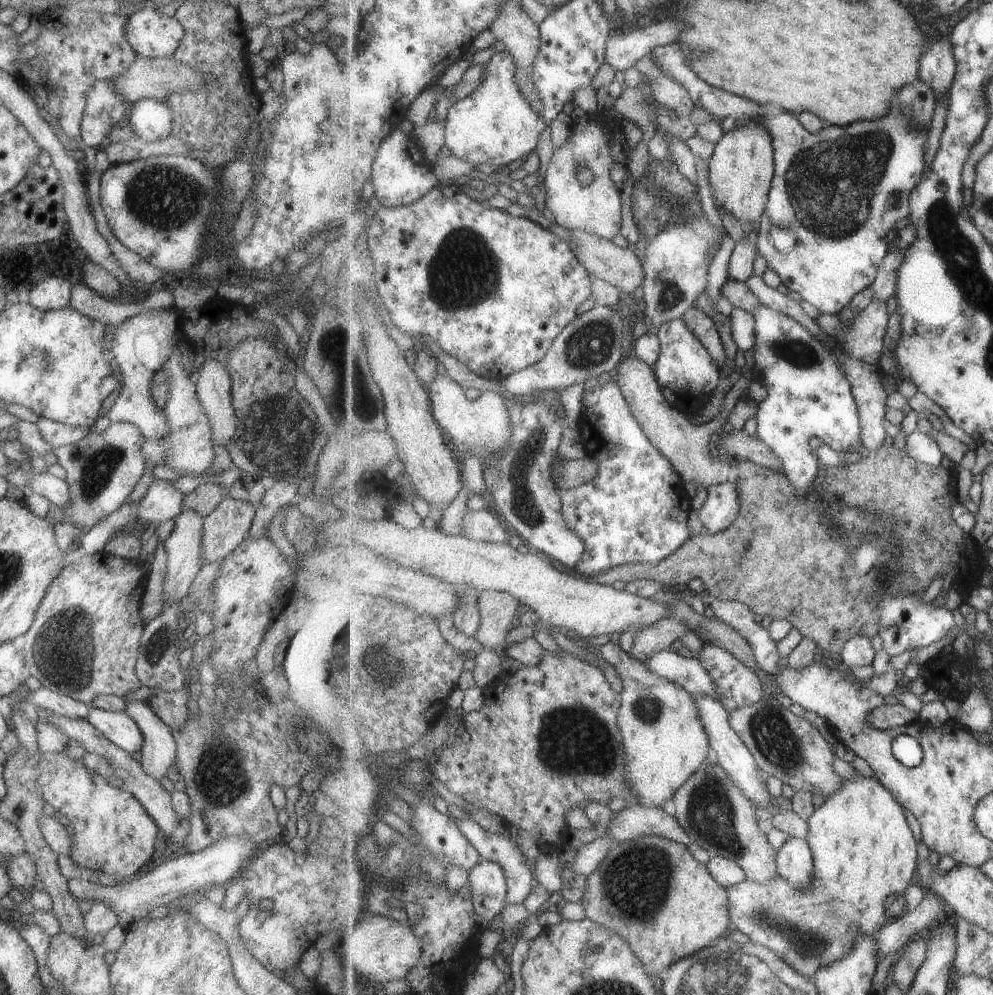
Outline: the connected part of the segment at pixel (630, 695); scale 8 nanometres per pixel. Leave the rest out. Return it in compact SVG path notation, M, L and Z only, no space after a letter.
M614 637L600 649L605 660L611 663L624 679L623 706L619 723L628 752L628 782L632 784L639 803L662 808L668 800L675 798L677 790L684 787L706 761L714 757L710 733L702 720L697 695L688 692L684 686L676 684L673 680L662 678L658 672L648 668L646 662L638 660L631 652L622 648L618 637Z

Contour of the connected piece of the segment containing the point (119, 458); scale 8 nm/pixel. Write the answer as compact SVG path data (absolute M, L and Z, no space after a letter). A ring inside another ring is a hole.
M120 421L110 422L104 431L92 431L78 442L52 448L59 464L66 471L66 484L70 488L70 502L66 504L66 508L62 508L62 523L72 523L78 531L81 527L81 533L74 542L80 544L84 535L98 522L118 510L126 502L140 477L148 471L146 460L142 456L144 441L144 435L138 426Z

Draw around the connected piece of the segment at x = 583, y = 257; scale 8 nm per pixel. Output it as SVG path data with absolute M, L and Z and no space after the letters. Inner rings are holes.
M568 228L568 232L576 238L576 244L572 244L574 252L578 253L579 260L586 265L594 280L604 279L611 282L631 297L633 297L634 292L638 292L640 288L645 286L647 274L637 250L620 247L612 240L602 238L594 232L586 232L582 228Z

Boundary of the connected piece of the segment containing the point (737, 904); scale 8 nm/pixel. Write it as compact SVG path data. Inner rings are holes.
M860 770L855 772L854 780L850 781L846 779L846 786L842 788L840 792L833 794L830 798L821 806L818 807L814 816L810 821L810 834L807 840L812 845L816 870L814 872L812 884L808 890L798 890L794 884L790 884L782 874L778 874L776 878L770 880L768 884L760 884L758 881L746 879L744 882L737 884L736 886L729 887L730 892L730 910L733 920L733 927L742 931L744 934L750 936L751 940L758 944L766 945L768 948L778 952L782 958L792 968L795 968L800 974L814 979L815 976L826 966L842 960L848 952L854 952L854 948L858 948L858 940L861 936L878 936L881 930L884 930L888 926L888 906L892 902L895 896L903 895L909 886L912 886L912 878L916 876L916 872L919 871L920 861L918 859L918 842L916 840L916 834L910 826L910 820L908 820L908 812L906 812L905 805L891 788L886 788L886 785L877 778L868 778L864 774L860 774Z

